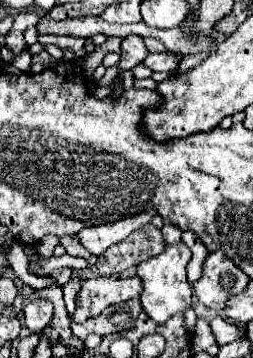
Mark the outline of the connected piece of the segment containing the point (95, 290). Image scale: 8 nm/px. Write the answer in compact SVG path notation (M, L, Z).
M112 276L84 280L76 298L74 322L84 322L86 318L98 316L106 306L138 298L140 294L142 294L142 282L138 276L126 280Z

